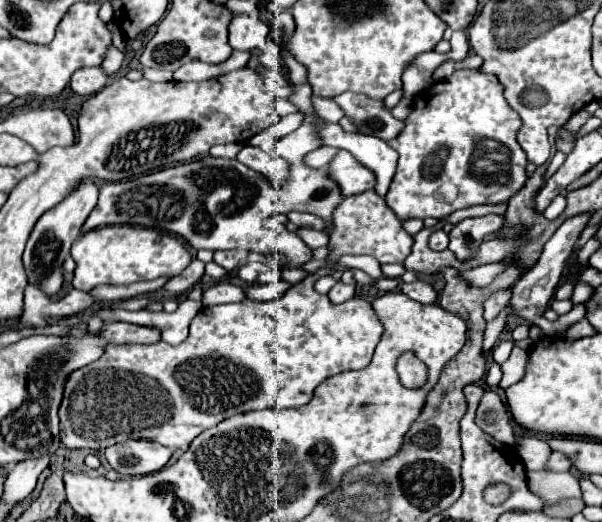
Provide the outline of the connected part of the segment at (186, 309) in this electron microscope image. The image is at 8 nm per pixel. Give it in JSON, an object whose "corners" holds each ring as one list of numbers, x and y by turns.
{"corners":[[185,299,179,303,175,313,165,311,127,311,127,309,97,309,93,313,87,313,89,317,99,317,103,321,127,321,147,327,161,329,163,341,169,345,179,345,189,337,189,326,192,319,202,308,201,302]]}

